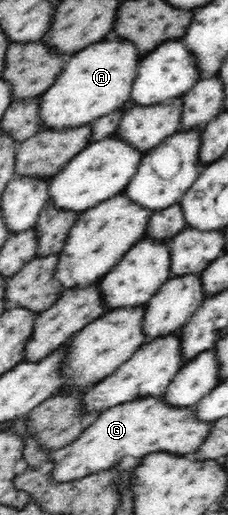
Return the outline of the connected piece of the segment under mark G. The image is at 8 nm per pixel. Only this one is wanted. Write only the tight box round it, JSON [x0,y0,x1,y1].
[54,396,212,482]

